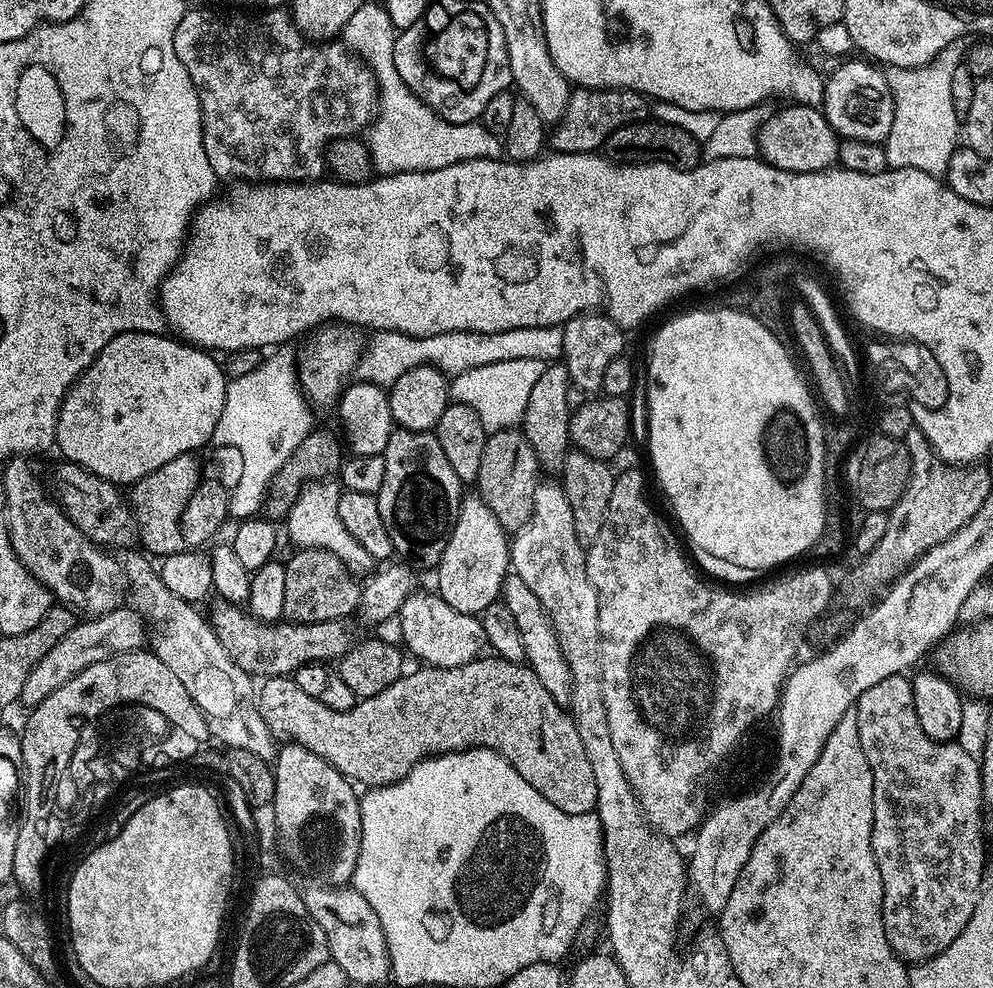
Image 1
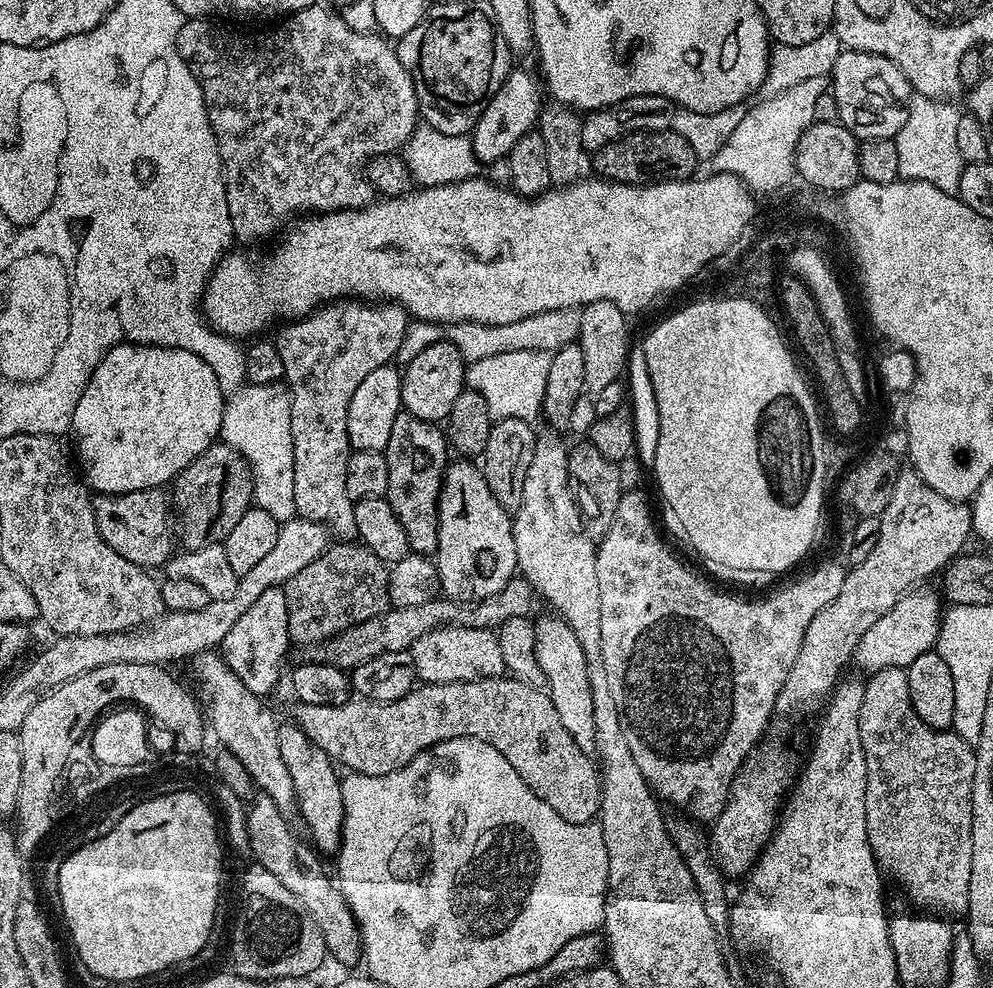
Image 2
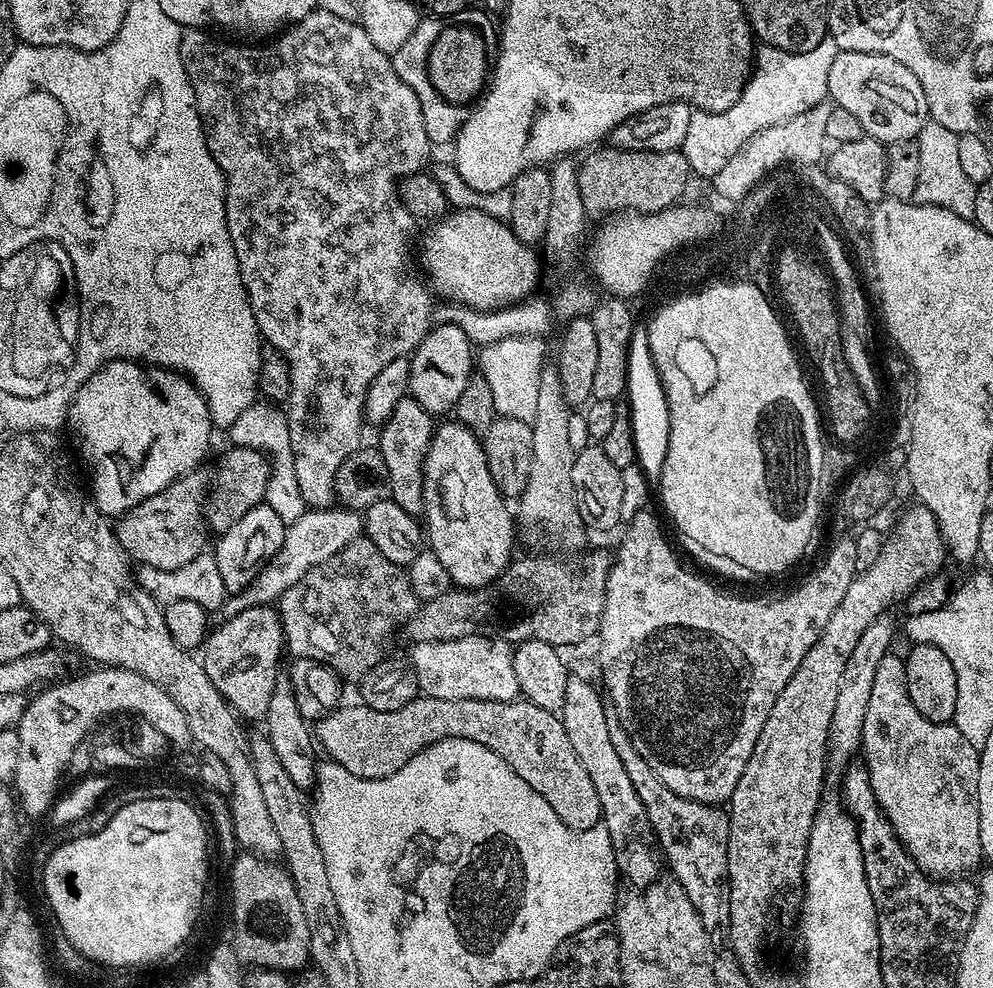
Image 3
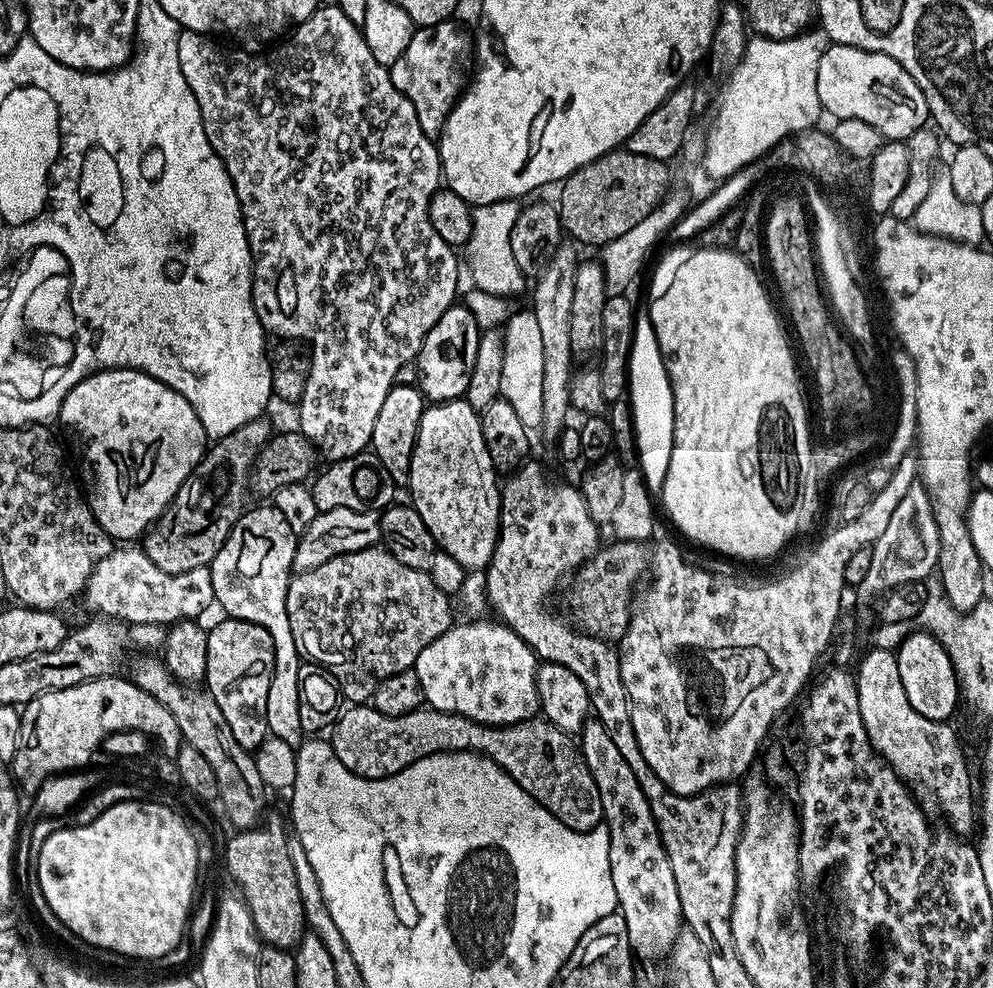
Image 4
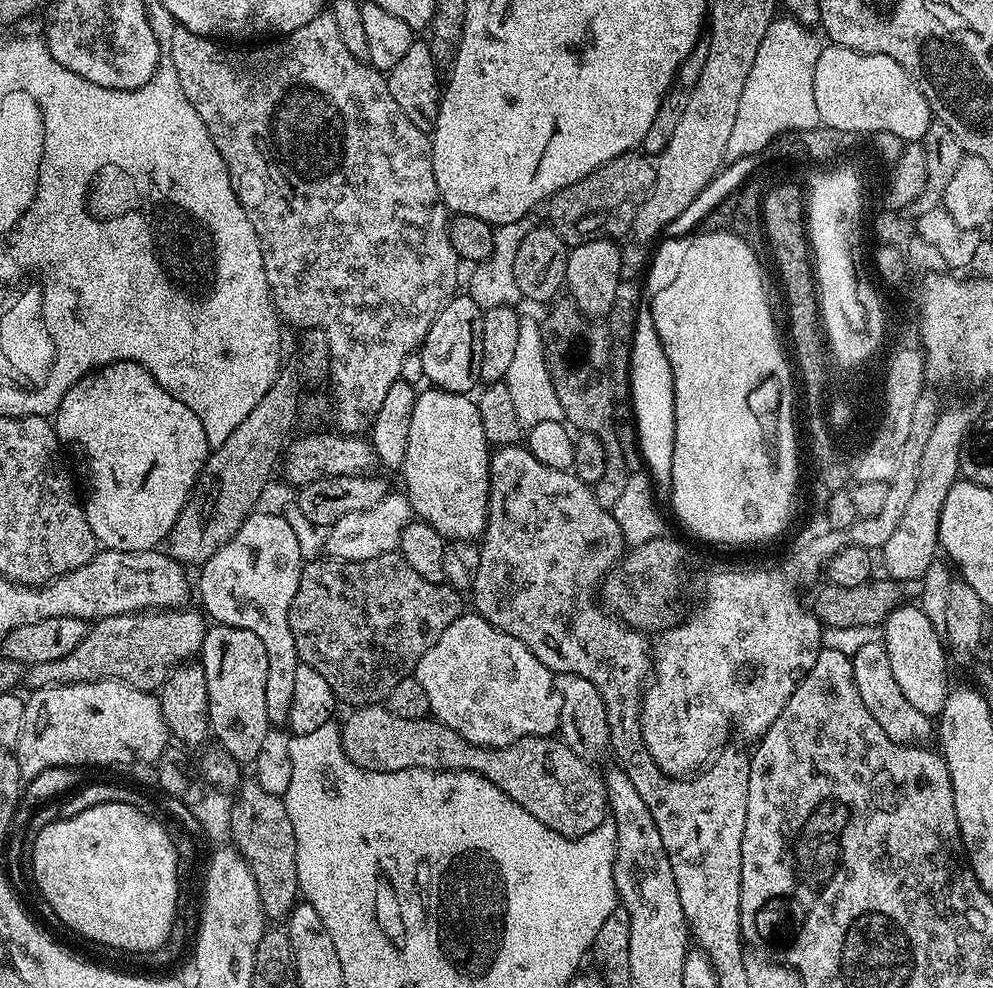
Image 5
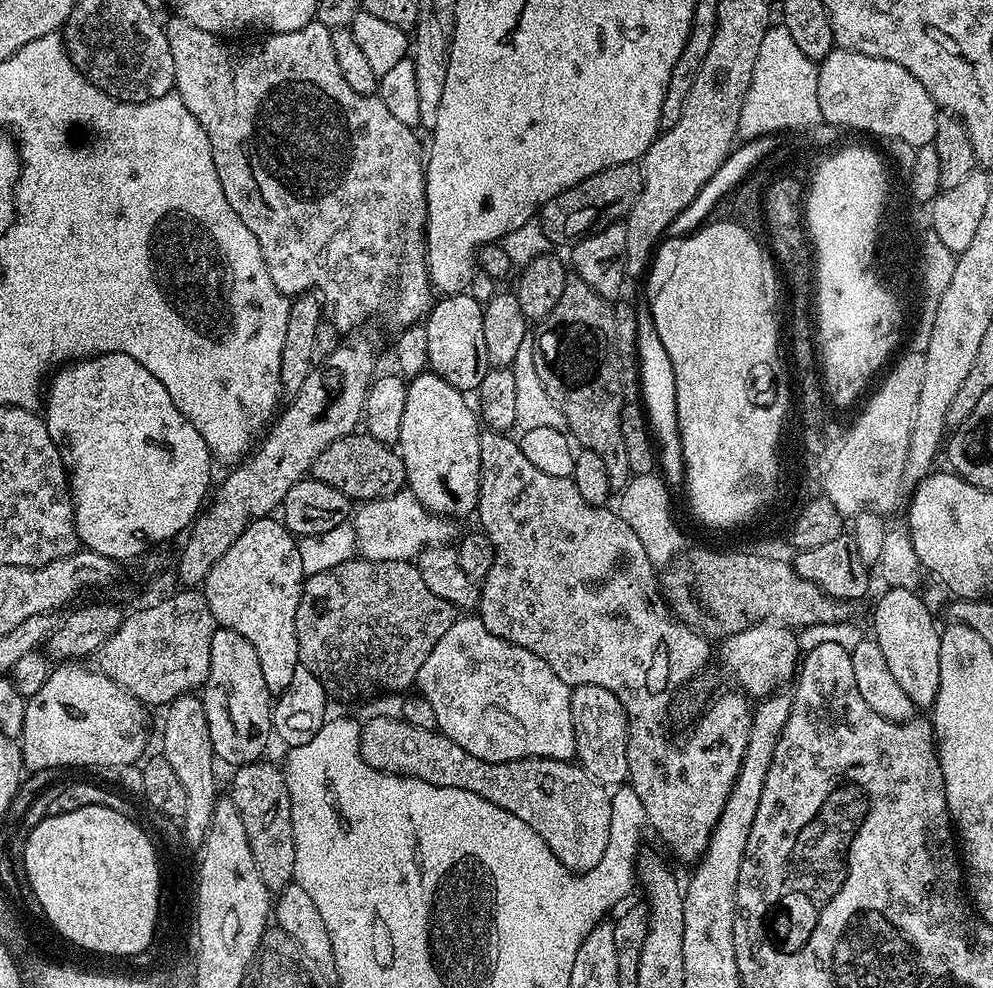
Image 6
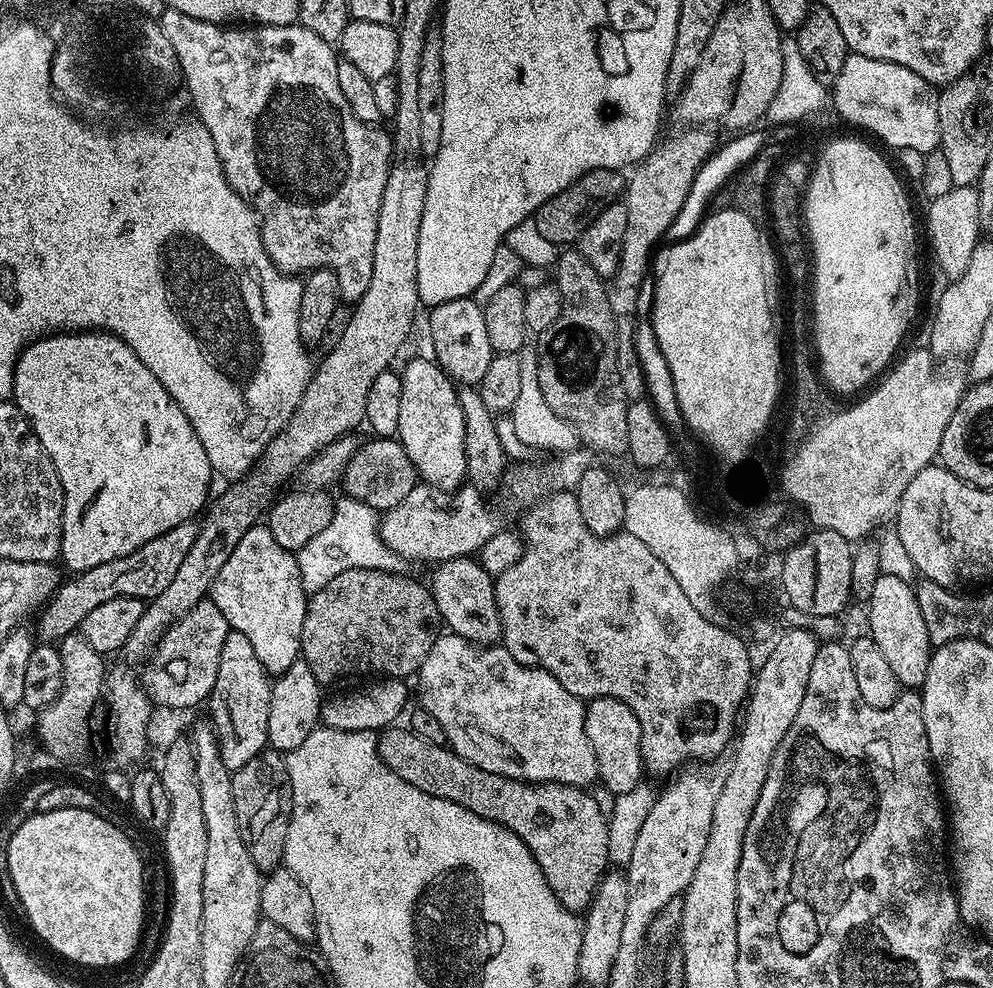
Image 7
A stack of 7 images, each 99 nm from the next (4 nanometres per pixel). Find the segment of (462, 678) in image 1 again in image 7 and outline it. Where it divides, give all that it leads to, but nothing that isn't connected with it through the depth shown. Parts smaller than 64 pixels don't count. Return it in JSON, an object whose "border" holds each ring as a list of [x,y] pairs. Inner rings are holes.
{"border":[[[389,726],[379,733],[376,745],[382,762],[398,778],[410,782],[410,786],[418,786],[418,790],[426,790],[426,794],[446,798],[450,802],[458,802],[466,806],[474,814],[492,820],[503,828],[510,829],[534,854],[546,882],[552,892],[560,899],[560,904],[571,912],[580,914],[592,903],[592,894],[600,884],[606,869],[610,864],[608,855],[608,834],[610,831],[606,812],[600,809],[600,804],[591,796],[591,791],[575,788],[569,784],[527,784],[524,780],[506,778],[502,774],[490,774],[462,758],[457,752],[444,744],[435,744],[422,738],[407,727]]]}

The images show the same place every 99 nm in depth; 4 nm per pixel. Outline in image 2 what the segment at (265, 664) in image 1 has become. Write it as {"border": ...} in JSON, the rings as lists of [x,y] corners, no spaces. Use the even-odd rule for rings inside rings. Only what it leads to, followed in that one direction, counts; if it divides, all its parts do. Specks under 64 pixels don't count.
{"border":[[[514,578],[498,594],[471,606],[461,607],[457,601],[437,598],[430,602],[422,602],[422,606],[389,607],[371,616],[366,622],[358,622],[354,626],[344,628],[337,635],[309,647],[306,656],[308,660],[319,664],[332,664],[335,668],[351,670],[378,654],[408,652],[420,633],[445,624],[454,624],[459,621],[461,624],[467,624],[469,628],[499,629],[500,625],[510,618],[528,616],[531,613],[532,600],[534,601],[534,591],[531,585],[523,578]]]}

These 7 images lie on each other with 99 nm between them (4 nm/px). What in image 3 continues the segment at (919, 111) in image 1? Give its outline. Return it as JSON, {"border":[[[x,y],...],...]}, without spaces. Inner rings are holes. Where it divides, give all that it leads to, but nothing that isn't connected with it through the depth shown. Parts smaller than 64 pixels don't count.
{"border":[[[931,120],[917,136],[919,166],[916,173],[916,184],[913,201],[918,204],[942,205],[959,217],[971,219],[974,212],[974,198],[977,187],[969,182],[959,163],[958,134],[947,130],[940,123]]]}

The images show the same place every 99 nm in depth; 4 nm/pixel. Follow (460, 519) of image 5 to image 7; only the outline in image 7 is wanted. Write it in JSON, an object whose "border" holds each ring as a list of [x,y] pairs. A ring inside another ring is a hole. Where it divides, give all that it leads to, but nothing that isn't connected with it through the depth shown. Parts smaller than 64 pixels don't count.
{"border":[[[435,359],[412,360],[400,372],[402,407],[398,413],[396,436],[410,454],[416,475],[425,484],[432,484],[443,492],[451,492],[465,483],[466,426],[462,422],[462,406],[456,397],[458,388],[451,376],[440,369]]]}

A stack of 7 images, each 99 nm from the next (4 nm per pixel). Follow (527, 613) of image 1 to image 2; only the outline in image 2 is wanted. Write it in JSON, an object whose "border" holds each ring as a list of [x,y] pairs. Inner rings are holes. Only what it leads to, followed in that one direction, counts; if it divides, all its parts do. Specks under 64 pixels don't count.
{"border":[[[547,614],[535,618],[534,654],[538,658],[538,666],[544,675],[544,684],[548,697],[554,702],[554,710],[558,710],[558,718],[562,726],[578,742],[578,750],[591,757],[596,755],[594,742],[594,694],[590,694],[590,674],[586,666],[586,656],[578,646],[578,638],[574,638],[574,630],[561,616]]]}

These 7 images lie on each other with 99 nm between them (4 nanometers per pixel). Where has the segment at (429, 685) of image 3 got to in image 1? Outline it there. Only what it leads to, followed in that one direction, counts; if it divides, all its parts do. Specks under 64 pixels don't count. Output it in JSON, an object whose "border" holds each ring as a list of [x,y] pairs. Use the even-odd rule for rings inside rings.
{"border":[[[417,590],[402,602],[398,613],[400,632],[404,635],[403,647],[420,659],[421,665],[430,668],[453,668],[469,664],[485,651],[486,641],[479,619],[454,610],[435,591]]]}

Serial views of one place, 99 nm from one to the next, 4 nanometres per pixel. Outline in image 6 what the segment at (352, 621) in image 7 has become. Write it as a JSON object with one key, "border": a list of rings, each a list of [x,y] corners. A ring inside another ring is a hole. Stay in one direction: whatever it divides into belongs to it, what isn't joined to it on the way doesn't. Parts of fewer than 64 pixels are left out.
{"border":[[[353,558],[334,566],[330,570],[322,570],[318,574],[305,579],[304,589],[298,602],[298,614],[296,615],[296,637],[298,638],[300,663],[306,670],[310,670],[310,674],[314,674],[318,678],[318,682],[322,682],[325,692],[331,694],[335,699],[337,696],[340,700],[368,700],[371,696],[382,695],[383,692],[404,694],[415,685],[418,670],[422,670],[422,662],[426,662],[426,658],[430,658],[430,650],[434,650],[434,646],[438,646],[438,638],[442,638],[442,634],[446,634],[446,630],[450,630],[450,626],[457,618],[457,608],[450,602],[446,602],[446,598],[438,598],[438,594],[432,593],[427,588],[422,574],[418,574],[415,563],[407,560]]]}

